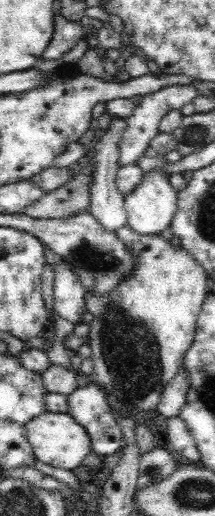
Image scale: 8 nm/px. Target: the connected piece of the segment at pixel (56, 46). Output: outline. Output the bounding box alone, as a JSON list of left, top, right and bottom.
[42,16,87,62]

